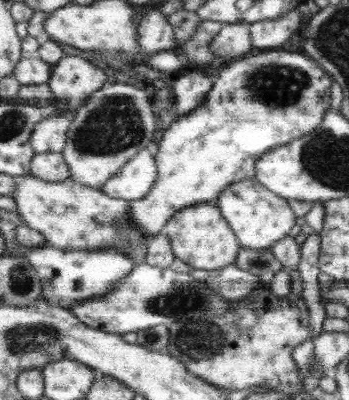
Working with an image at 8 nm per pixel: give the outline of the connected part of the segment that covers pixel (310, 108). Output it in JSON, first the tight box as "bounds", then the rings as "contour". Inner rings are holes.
{"bounds":[129,50,332,237],"contour":[[[258,50],[233,59],[221,70],[205,102],[167,128],[160,141],[153,145],[157,177],[143,198],[129,201],[129,222],[139,232],[154,237],[162,232],[173,214],[201,203],[212,203],[229,185],[253,179],[254,161],[267,151],[305,136],[321,125],[330,110],[332,76],[321,69],[307,53],[283,50]]]}

